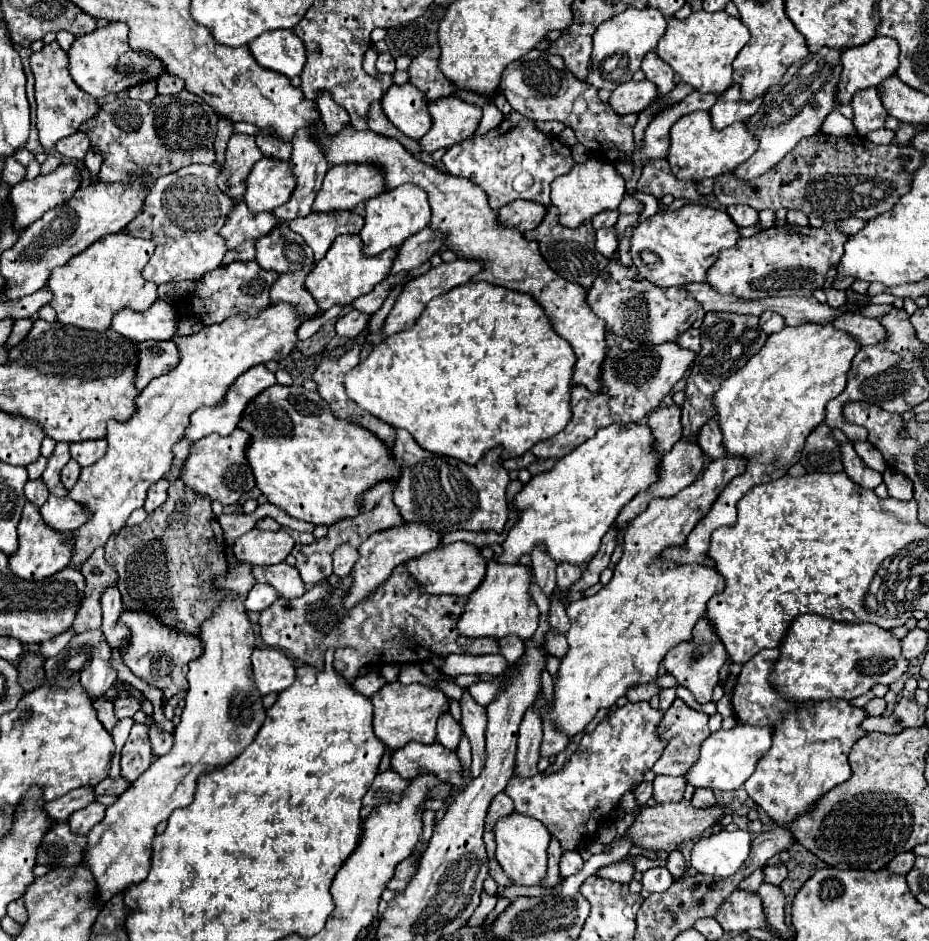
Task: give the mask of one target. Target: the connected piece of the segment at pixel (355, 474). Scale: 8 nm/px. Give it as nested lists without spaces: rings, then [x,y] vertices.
[[[274,385],[258,393],[244,409],[238,429],[250,435],[250,443],[246,447],[246,459],[252,467],[256,487],[266,495],[266,499],[284,509],[288,515],[314,523],[314,525],[330,525],[342,517],[354,517],[358,513],[356,497],[376,485],[382,479],[398,477],[398,461],[392,457],[390,449],[382,445],[382,441],[374,439],[370,431],[364,427],[336,419],[330,413],[330,407],[316,391],[308,391],[302,385]]]

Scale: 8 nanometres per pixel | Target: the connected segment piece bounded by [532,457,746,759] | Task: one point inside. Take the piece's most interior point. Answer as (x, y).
(617, 638)

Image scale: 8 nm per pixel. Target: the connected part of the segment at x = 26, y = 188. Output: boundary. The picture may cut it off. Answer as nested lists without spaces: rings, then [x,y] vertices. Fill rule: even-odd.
[[[60,165],[48,175],[14,185],[8,197],[14,207],[14,229],[26,229],[26,225],[32,225],[48,209],[68,201],[78,189],[78,183],[78,169],[74,165]]]

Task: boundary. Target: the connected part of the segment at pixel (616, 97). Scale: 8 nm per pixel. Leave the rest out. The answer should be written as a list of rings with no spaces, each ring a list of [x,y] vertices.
[[[644,79],[644,81],[628,81],[628,83],[622,83],[610,95],[608,103],[618,115],[640,113],[656,99],[656,95],[658,95],[658,87],[648,79]]]

